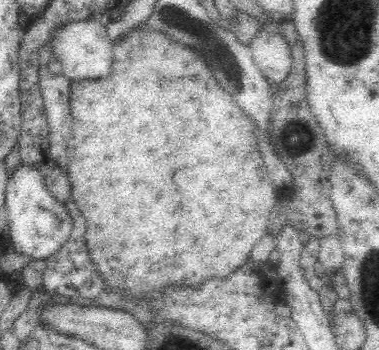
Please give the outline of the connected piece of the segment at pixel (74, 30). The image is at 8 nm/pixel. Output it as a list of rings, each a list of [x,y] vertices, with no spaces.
[[[93,20],[71,21],[57,30],[51,47],[61,64],[62,74],[73,81],[97,80],[111,73],[113,65],[113,41],[108,37],[106,26]]]

